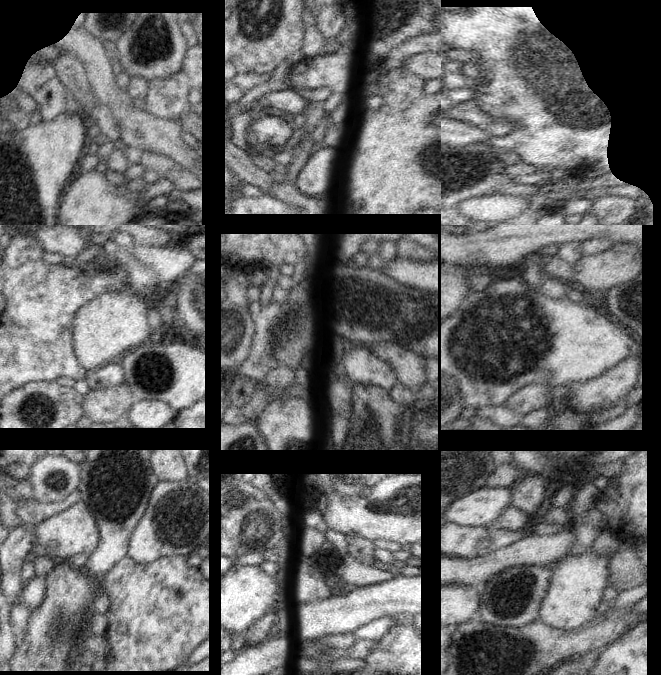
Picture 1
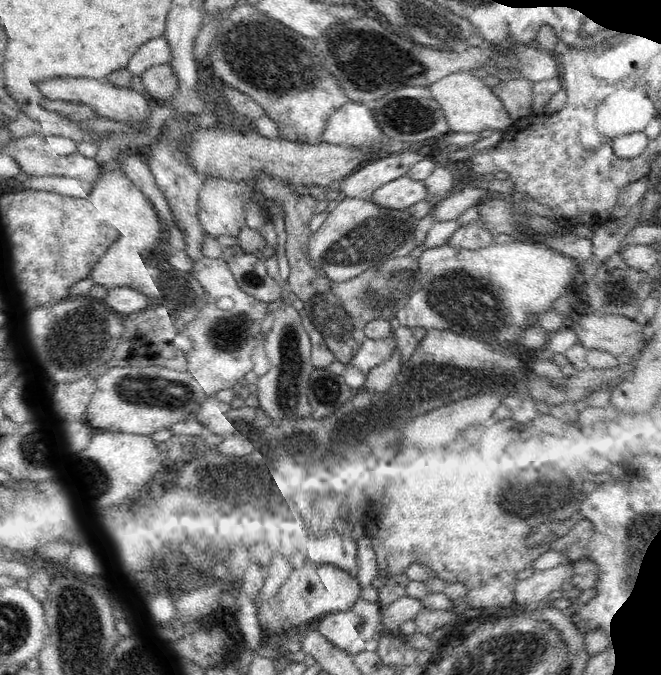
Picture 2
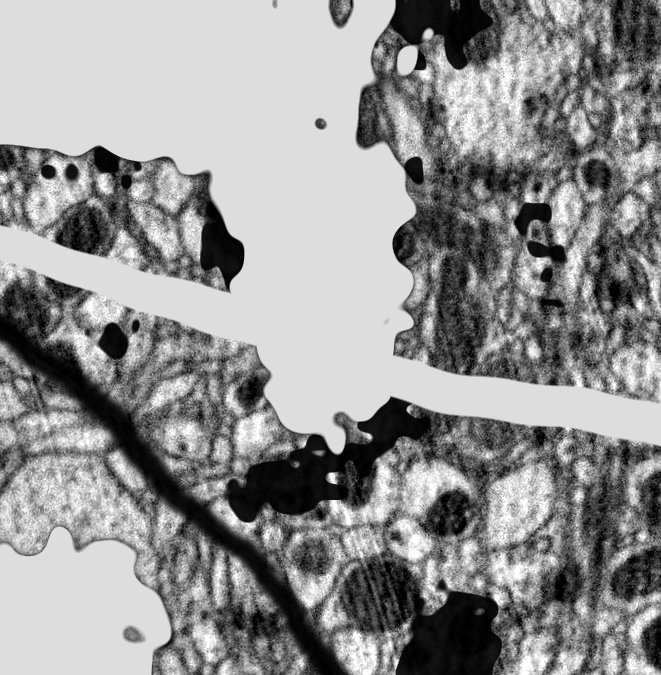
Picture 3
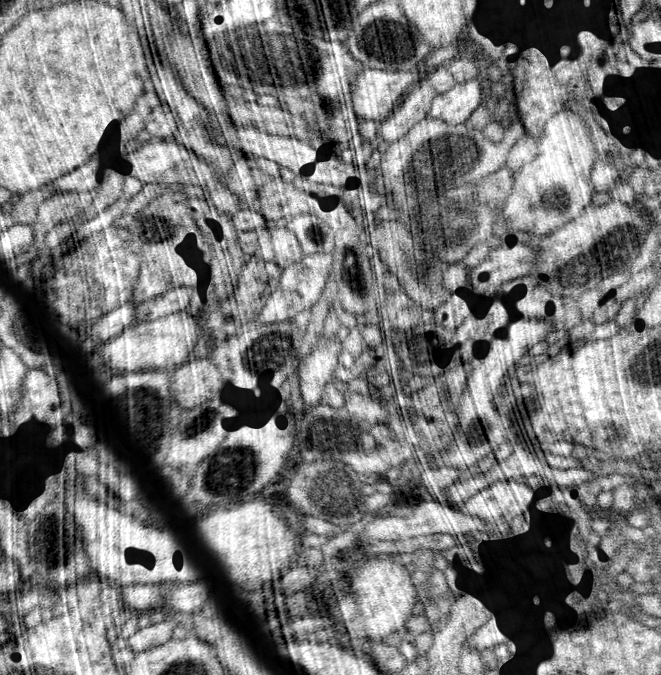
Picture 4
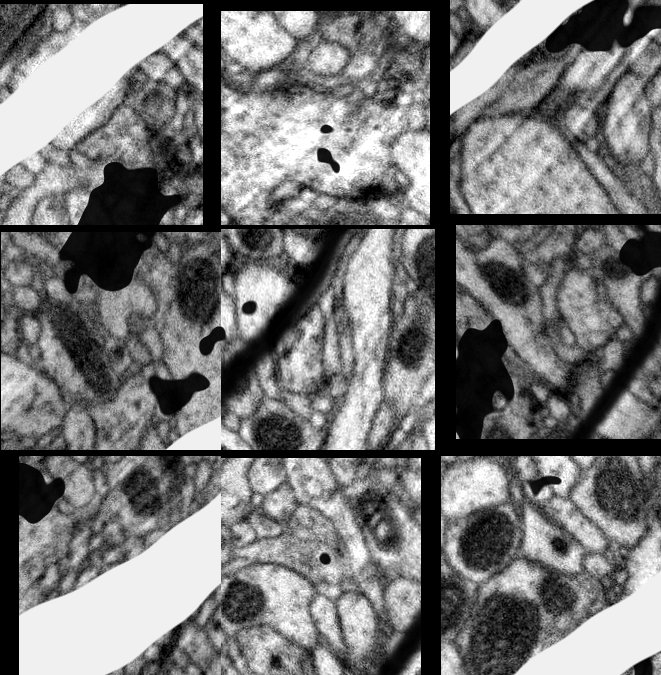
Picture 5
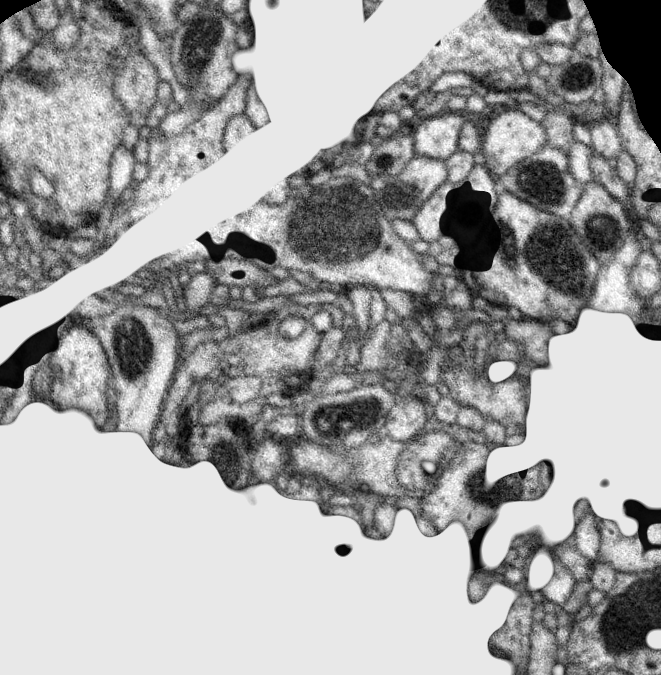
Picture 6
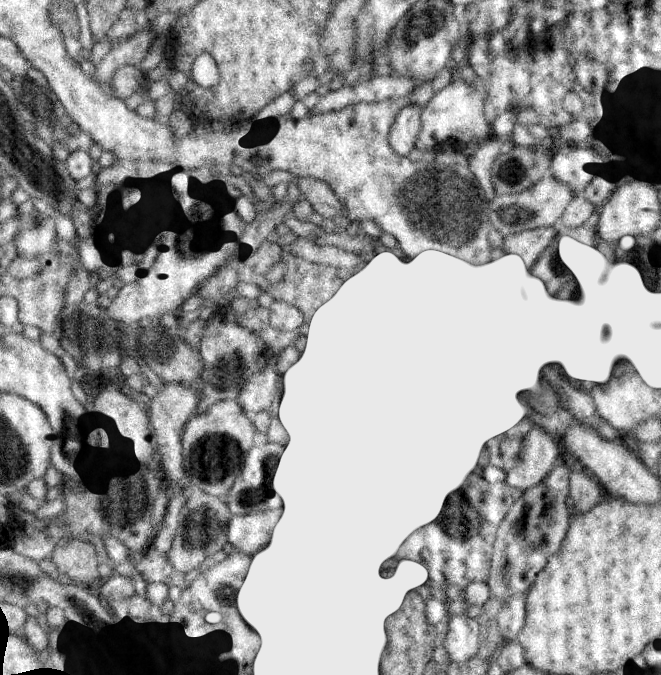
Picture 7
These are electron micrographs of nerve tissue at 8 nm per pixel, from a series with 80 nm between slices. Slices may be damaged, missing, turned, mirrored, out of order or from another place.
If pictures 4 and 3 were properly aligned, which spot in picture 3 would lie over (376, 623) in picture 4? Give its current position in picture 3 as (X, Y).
(659, 380)

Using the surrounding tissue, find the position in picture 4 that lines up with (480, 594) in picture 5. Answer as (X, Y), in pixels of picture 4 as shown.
(329, 40)

